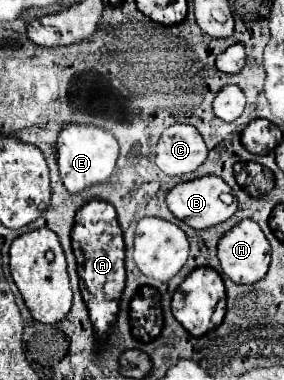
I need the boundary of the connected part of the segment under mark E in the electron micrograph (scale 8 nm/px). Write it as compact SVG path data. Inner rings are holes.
M66 125L58 135L58 167L64 187L70 193L82 193L90 185L100 185L110 181L116 159L118 159L118 143L112 133L98 129L94 125Z

